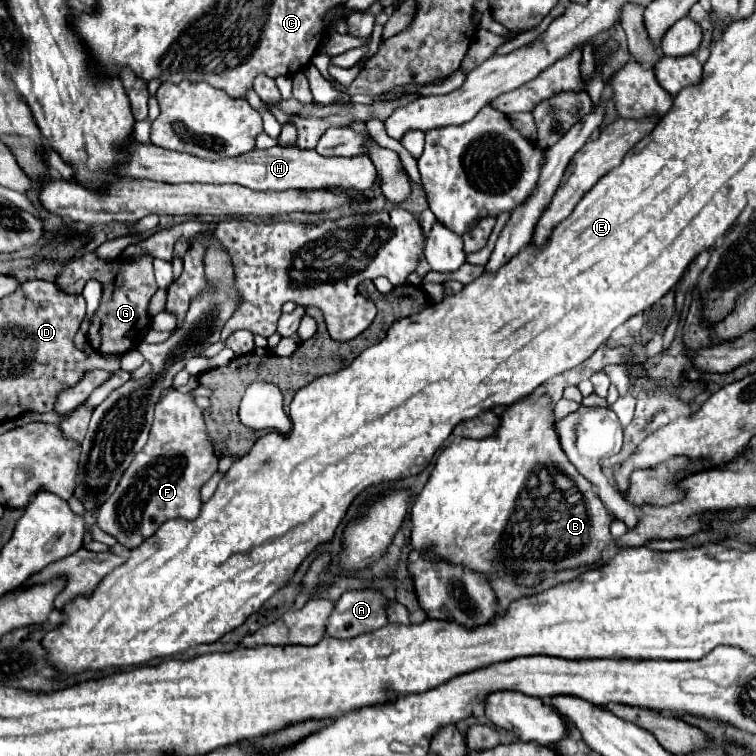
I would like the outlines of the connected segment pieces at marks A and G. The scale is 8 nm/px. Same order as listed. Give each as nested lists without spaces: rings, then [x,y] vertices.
[[[350,590],[342,594],[326,624],[326,634],[334,638],[354,638],[388,624],[388,608],[396,600],[382,590]]]
[[[94,252],[84,254],[82,258],[70,262],[64,266],[64,270],[58,274],[56,284],[70,294],[80,294],[84,284],[96,278],[102,282],[102,302],[92,318],[92,326],[88,332],[88,340],[94,350],[102,354],[124,354],[130,350],[134,344],[140,344],[140,336],[146,334],[150,326],[150,316],[148,316],[148,300],[150,296],[158,290],[154,282],[154,272],[152,272],[152,256],[142,254],[134,258],[118,258],[112,262],[100,260]]]

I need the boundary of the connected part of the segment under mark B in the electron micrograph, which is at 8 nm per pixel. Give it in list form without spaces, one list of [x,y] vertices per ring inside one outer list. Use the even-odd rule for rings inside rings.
[[[540,396],[540,398],[524,398],[516,404],[512,404],[504,414],[502,414],[502,424],[500,428],[484,440],[472,440],[472,438],[460,438],[454,440],[452,444],[448,444],[442,454],[438,456],[438,462],[426,482],[426,486],[422,488],[422,492],[416,496],[412,510],[410,510],[410,522],[412,522],[412,530],[410,530],[410,544],[412,550],[418,552],[434,552],[434,556],[438,556],[444,562],[450,562],[454,566],[464,566],[470,568],[472,572],[478,572],[486,578],[510,578],[516,580],[522,574],[542,574],[542,572],[558,572],[558,570],[568,570],[568,568],[590,568],[596,562],[602,560],[602,552],[606,548],[610,548],[610,526],[614,522],[614,514],[602,504],[594,484],[590,484],[568,460],[566,454],[560,448],[556,430],[554,430],[554,422],[550,416],[550,398],[548,396]]]

